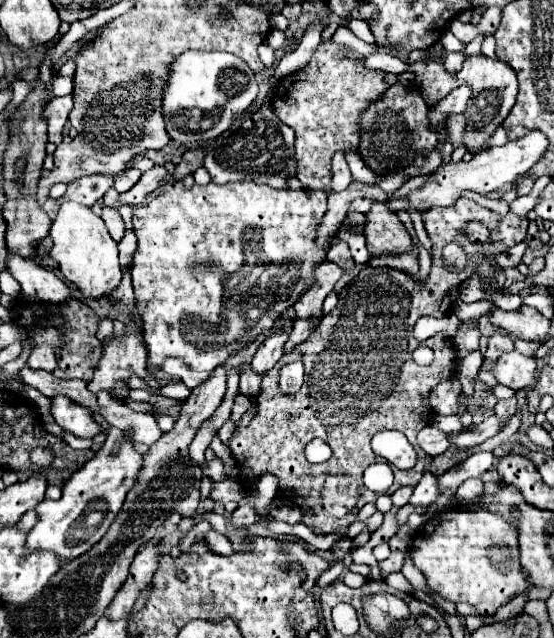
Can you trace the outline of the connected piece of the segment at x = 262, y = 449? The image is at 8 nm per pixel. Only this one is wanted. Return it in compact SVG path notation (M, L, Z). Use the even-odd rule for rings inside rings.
M461 197L451 207L427 209L423 213L423 223L425 223L425 231L433 243L433 251L431 251L433 267L431 267L427 281L415 279L413 275L399 271L399 269L391 269L391 267L365 267L353 281L349 281L341 289L337 309L333 309L329 315L325 315L321 319L319 327L309 335L309 339L299 343L291 353L285 353L279 359L279 365L275 365L273 369L269 369L267 373L261 375L261 391L255 397L257 413L251 419L251 423L245 429L235 431L229 441L229 447L243 471L251 471L255 475L261 475L263 471L271 471L273 475L279 477L281 487L291 487L305 499L305 503L313 509L313 517L305 519L305 525L309 529L313 529L313 533L333 533L339 527L349 527L345 521L345 515L351 513L353 509L361 507L363 503L371 503L377 499L377 495L363 485L363 471L371 463L385 463L383 457L379 457L371 451L369 443L375 433L379 433L383 429L397 429L397 431L405 433L405 437L417 451L421 451L415 435L419 429L423 429L425 425L431 425L431 421L435 419L435 413L427 401L427 393L439 381L445 381L447 377L453 375L457 353L453 351L453 347L431 347L435 351L433 363L427 367L415 365L411 359L411 351L421 343L413 337L413 325L421 315L433 315L433 317L449 315L453 311L451 289L459 287L463 283L459 279L471 277L473 267L477 267L483 261L489 265L497 265L495 257L509 251L513 245L521 243L527 235L527 225L529 225L527 217L517 217L517 215L509 213L503 219L497 213L493 213L465 197ZM471 221L479 221L489 229L489 239L485 243L473 243L465 235L465 225ZM451 241L463 245L467 249L467 253L473 255L471 267L461 273L445 271L443 263L441 263L441 249ZM291 361L303 361L305 381L303 381L303 387L299 389L299 393L283 395L277 387L277 377L279 377L279 369ZM313 437L321 437L333 449L333 455L327 463L313 465L305 459L303 449Z

